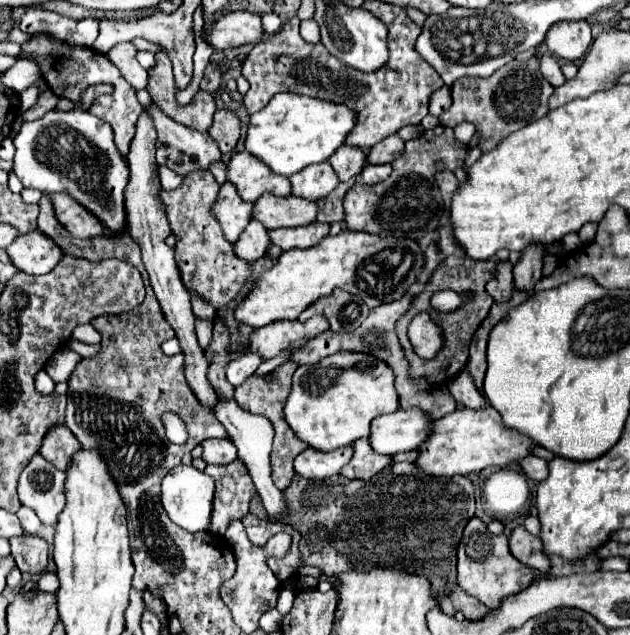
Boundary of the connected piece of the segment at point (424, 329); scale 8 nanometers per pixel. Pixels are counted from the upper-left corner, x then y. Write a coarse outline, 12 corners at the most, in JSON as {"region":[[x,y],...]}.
{"region":[[422,312],[410,322],[410,342],[430,360],[444,346],[442,328]]}

